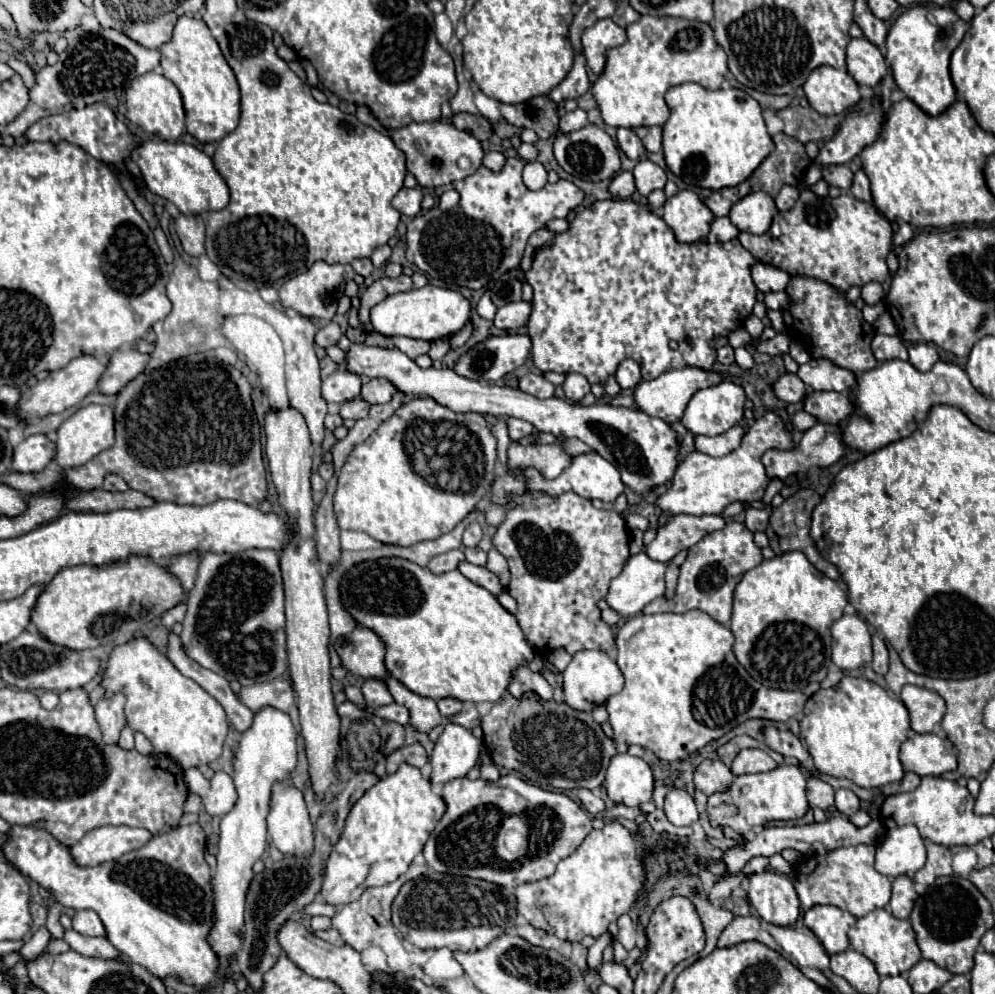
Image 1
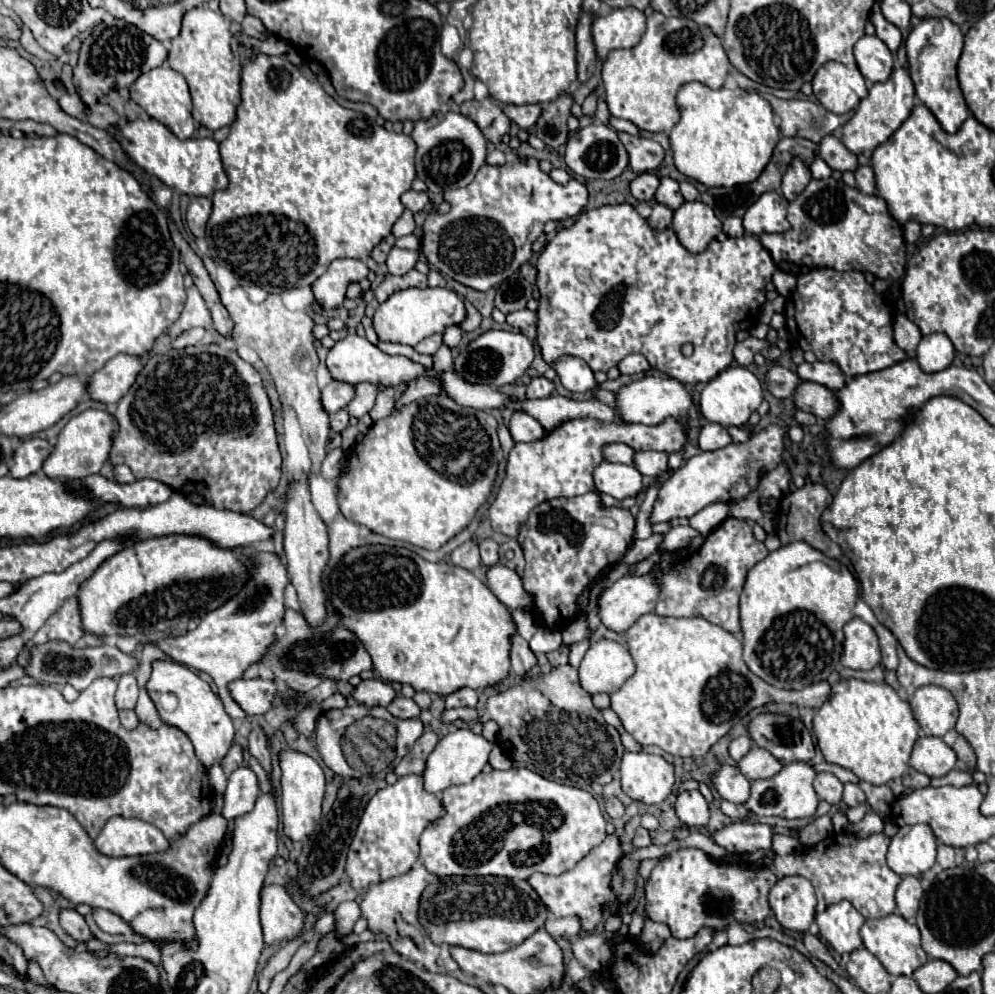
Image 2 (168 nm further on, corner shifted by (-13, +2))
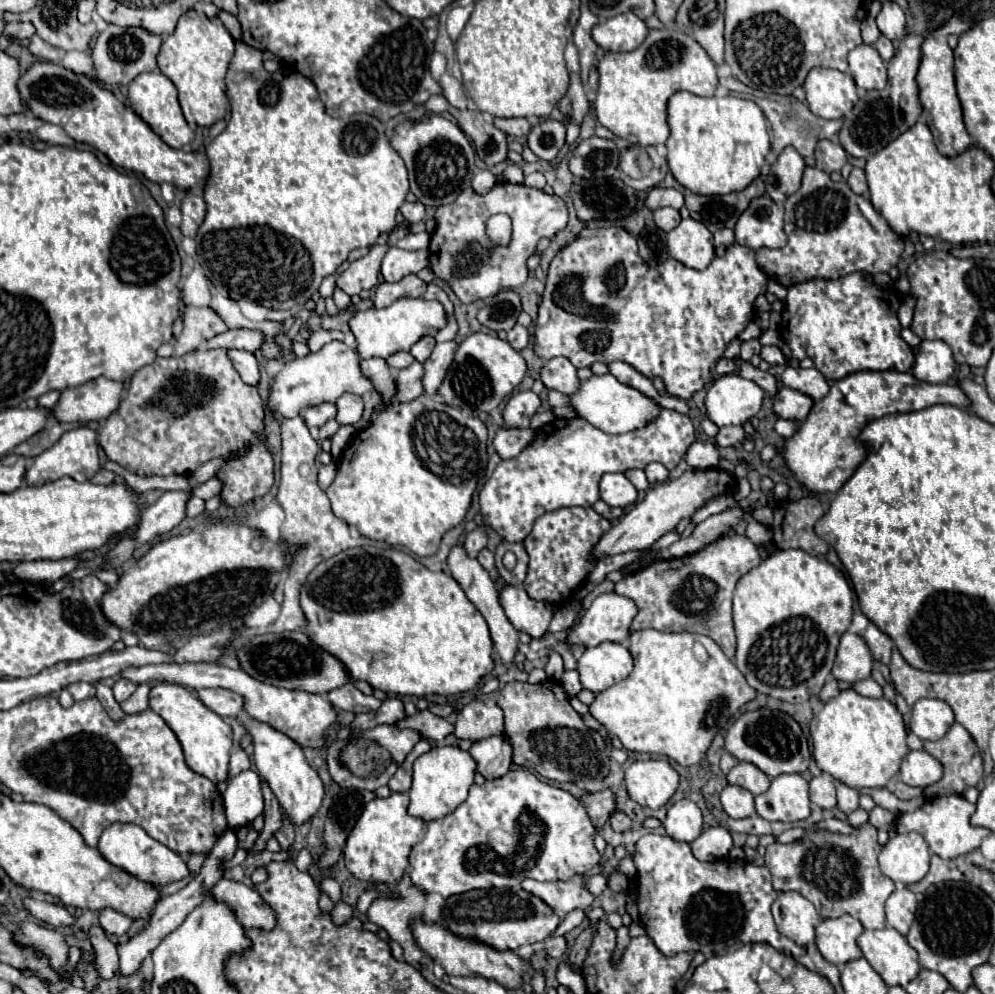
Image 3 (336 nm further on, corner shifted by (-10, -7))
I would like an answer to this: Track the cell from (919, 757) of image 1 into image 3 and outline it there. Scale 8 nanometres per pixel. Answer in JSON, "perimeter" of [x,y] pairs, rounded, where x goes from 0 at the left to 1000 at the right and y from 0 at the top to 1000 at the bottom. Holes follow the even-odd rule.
{"perimeter":[[[914,756],[906,768],[906,784],[912,790],[934,792],[948,782],[948,770],[932,756]]]}

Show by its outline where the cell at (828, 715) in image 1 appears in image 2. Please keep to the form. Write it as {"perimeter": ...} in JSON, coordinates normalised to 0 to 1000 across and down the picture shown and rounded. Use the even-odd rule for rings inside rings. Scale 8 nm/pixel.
{"perimeter":[[[860,682],[840,686],[836,700],[820,714],[817,724],[817,738],[828,765],[856,775],[864,785],[880,791],[913,779],[913,765],[923,744],[923,732],[915,708],[896,690]]]}

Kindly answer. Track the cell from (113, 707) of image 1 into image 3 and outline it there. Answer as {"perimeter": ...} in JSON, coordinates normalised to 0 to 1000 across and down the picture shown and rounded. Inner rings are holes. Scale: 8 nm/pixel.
{"perimeter":[[[118,683],[116,689],[114,689],[114,699],[116,699],[116,703],[120,707],[124,707],[124,705],[128,705],[132,701],[132,697],[136,695],[136,691],[138,689],[132,687],[132,685],[128,685],[128,683]]]}

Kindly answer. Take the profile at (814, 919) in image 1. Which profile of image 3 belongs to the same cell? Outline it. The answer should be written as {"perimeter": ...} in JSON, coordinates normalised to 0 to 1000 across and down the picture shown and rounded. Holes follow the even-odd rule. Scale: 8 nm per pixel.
{"perimeter":[[[845,921],[841,925],[827,925],[819,937],[819,949],[833,969],[843,971],[865,963],[865,955],[859,947],[867,939],[867,931],[859,923]]]}

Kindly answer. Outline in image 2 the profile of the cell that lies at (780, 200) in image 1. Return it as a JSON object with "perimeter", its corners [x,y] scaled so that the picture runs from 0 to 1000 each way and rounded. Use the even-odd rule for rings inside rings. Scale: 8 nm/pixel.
{"perimeter":[[[798,159],[786,179],[786,195],[790,197],[790,201],[798,201],[814,181],[814,169],[804,159]]]}

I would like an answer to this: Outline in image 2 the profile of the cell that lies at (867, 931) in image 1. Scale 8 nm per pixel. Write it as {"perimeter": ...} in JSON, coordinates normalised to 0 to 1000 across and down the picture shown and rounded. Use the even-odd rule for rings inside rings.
{"perimeter":[[[892,920],[888,924],[870,926],[868,932],[864,934],[864,944],[868,948],[868,954],[876,958],[896,982],[917,982],[921,974],[933,968],[933,962],[925,950],[923,934],[909,926],[905,920]]]}

